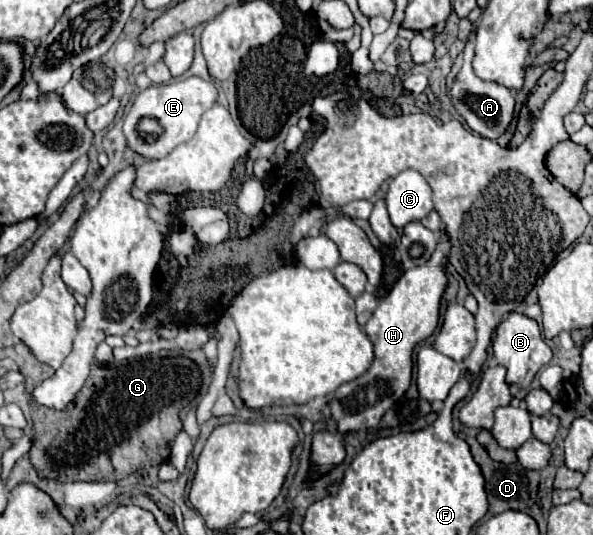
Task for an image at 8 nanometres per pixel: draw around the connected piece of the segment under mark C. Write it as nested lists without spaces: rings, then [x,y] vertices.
[[[413,169],[391,179],[385,203],[389,219],[397,229],[403,229],[411,221],[421,221],[433,209],[431,189],[425,177]]]

